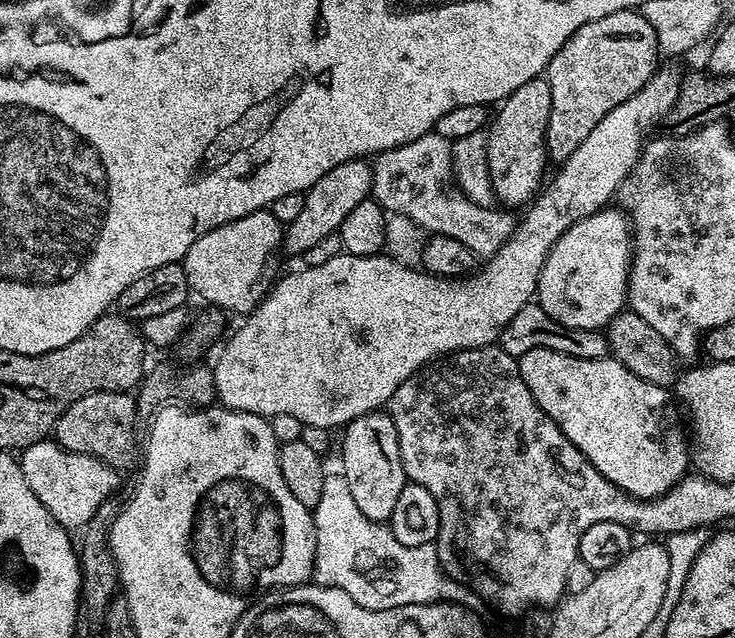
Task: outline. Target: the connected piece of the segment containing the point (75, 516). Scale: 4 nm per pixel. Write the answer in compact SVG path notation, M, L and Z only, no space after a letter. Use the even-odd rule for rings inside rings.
M45 438L34 442L19 453L20 469L26 478L26 486L34 490L38 502L50 510L50 514L69 530L83 529L90 522L94 510L113 495L116 488L117 469L88 454L74 454L55 439Z

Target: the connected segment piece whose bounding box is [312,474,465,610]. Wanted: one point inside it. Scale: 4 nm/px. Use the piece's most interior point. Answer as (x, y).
(354, 553)

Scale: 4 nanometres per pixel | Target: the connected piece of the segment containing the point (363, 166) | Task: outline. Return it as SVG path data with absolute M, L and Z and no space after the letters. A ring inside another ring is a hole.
M367 159L351 160L342 162L342 166L334 166L327 174L322 174L314 186L310 186L307 192L303 193L304 205L294 218L292 224L287 225L282 232L282 248L296 258L303 257L310 246L322 242L326 234L339 232L346 214L358 206L358 202L369 199L372 195L372 167Z

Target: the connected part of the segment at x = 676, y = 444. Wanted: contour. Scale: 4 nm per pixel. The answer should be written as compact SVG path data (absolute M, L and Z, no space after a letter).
M526 350L519 358L520 377L530 390L534 402L586 454L586 458L614 486L618 486L637 500L653 500L666 494L690 468L689 437L682 423L681 413L668 388L659 388L654 382L638 378L622 362L608 356L602 358L574 358L558 350Z

